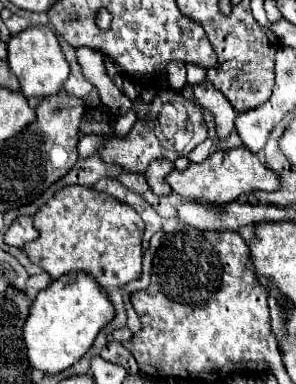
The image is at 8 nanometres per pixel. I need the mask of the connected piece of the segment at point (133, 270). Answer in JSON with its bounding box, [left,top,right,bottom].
[24,186,144,290]

